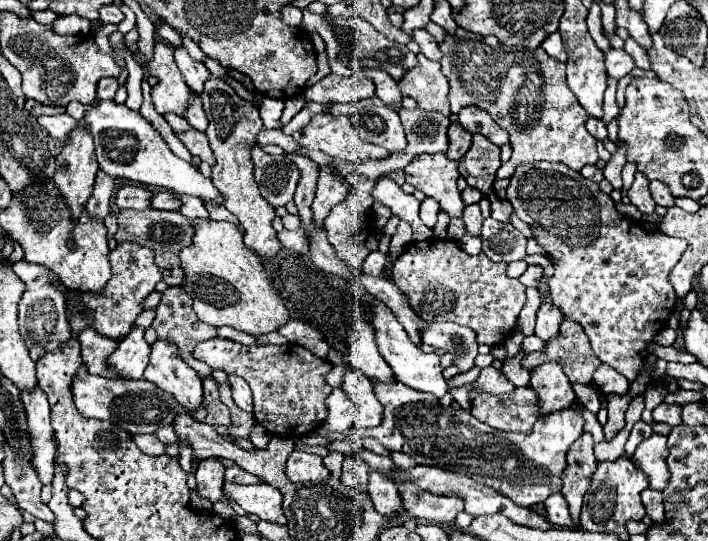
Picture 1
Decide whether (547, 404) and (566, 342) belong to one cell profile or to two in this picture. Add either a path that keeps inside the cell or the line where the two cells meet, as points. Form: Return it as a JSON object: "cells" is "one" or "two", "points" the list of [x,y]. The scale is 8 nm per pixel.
{"cells":"two","points":[[530,372],[533,372],[539,365],[545,363],[558,363],[572,384]]}

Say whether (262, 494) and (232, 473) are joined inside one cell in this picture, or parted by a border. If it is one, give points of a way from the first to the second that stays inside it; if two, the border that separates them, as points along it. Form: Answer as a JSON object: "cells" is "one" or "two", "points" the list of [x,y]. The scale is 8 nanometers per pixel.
{"cells":"two","points":[[225,481],[239,485],[259,484],[261,481]]}

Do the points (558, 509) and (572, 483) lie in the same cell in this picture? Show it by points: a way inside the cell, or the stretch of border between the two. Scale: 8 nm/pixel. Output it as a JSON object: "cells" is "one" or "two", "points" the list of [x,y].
{"cells":"two","points":[[561,492],[561,495],[565,498],[565,501],[567,501],[568,503],[570,516],[573,520],[575,527]]}

